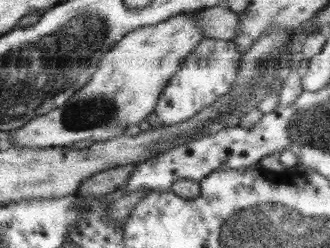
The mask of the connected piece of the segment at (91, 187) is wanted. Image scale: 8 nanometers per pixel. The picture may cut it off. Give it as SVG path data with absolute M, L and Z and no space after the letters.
M128 164L120 167L104 170L84 181L76 195L82 197L104 197L106 194L121 188L127 184L128 178L135 170L136 164Z

